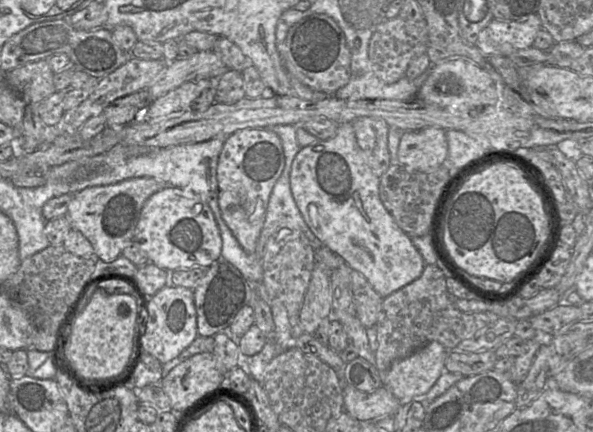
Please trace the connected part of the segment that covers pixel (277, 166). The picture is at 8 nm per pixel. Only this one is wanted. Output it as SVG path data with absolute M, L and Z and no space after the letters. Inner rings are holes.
M244 129L224 141L217 165L218 204L222 219L248 253L256 252L268 201L285 166L280 138L268 129Z

